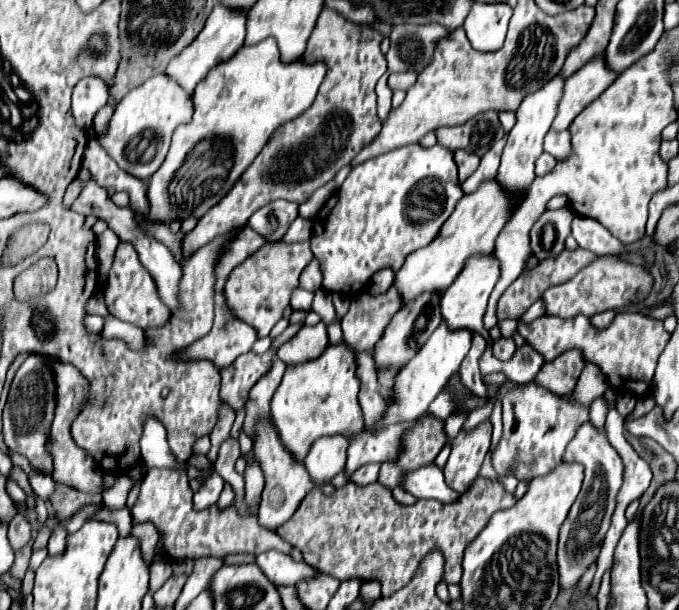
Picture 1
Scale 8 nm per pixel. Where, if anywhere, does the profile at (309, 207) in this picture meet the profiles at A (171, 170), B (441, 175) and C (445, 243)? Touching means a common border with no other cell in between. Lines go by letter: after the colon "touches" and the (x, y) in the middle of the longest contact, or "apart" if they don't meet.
A: apart
B: touches (332, 194)
C: apart

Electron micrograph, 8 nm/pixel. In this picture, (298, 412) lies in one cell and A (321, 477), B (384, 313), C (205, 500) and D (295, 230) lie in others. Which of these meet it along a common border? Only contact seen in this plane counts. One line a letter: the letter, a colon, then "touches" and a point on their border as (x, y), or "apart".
A: touches (324, 436)
B: touches (349, 346)
C: apart
D: apart

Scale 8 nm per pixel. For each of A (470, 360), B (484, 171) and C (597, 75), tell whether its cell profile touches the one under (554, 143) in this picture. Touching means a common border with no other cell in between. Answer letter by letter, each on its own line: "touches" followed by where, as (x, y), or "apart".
A: apart
B: apart
C: touches (560, 130)

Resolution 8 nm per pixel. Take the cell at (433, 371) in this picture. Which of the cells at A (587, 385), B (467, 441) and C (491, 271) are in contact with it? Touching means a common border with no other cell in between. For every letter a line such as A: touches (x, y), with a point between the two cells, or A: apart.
A: apart
B: apart
C: touches (458, 328)

